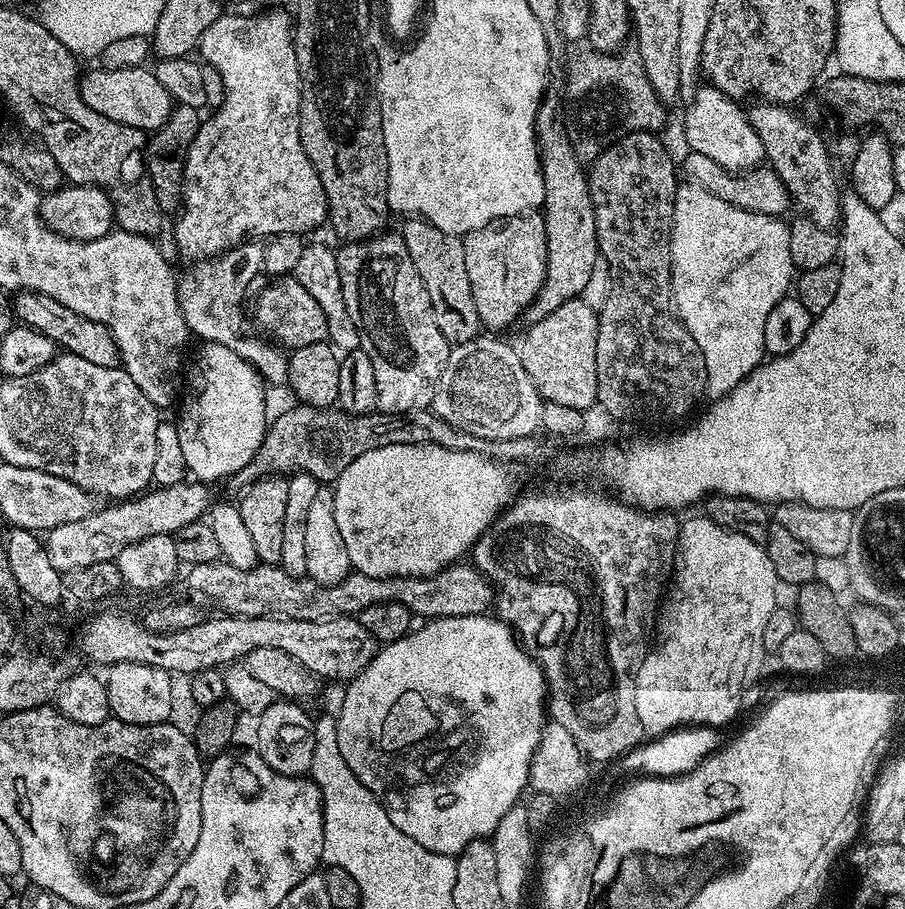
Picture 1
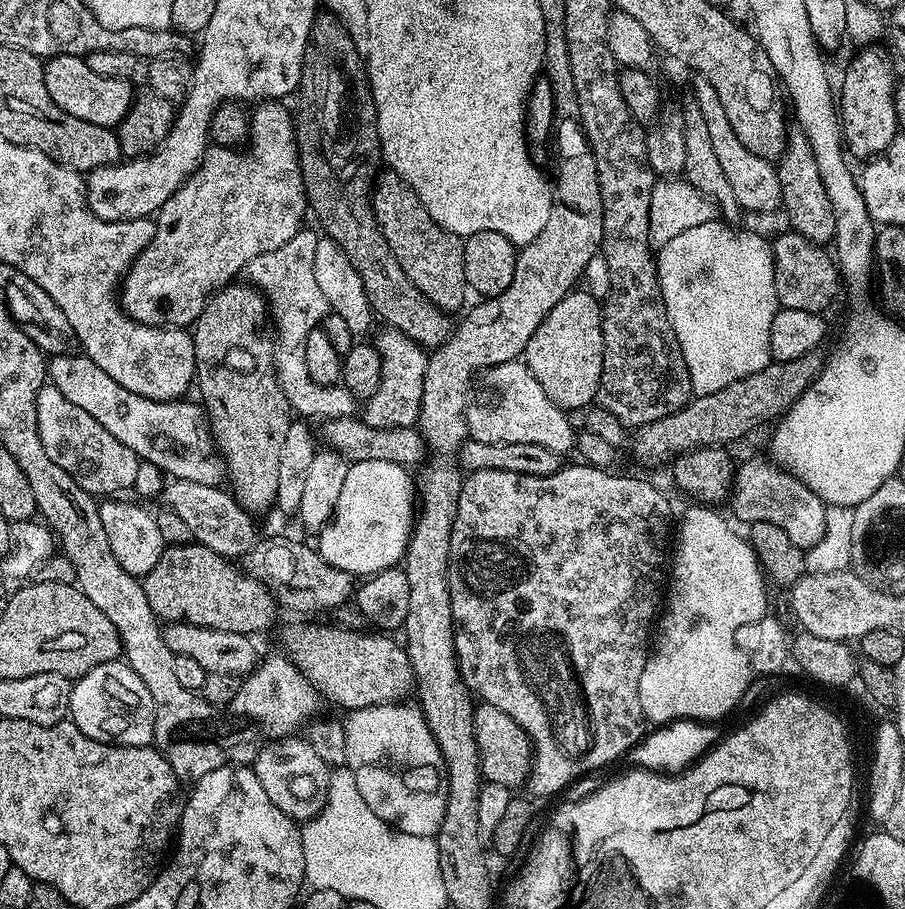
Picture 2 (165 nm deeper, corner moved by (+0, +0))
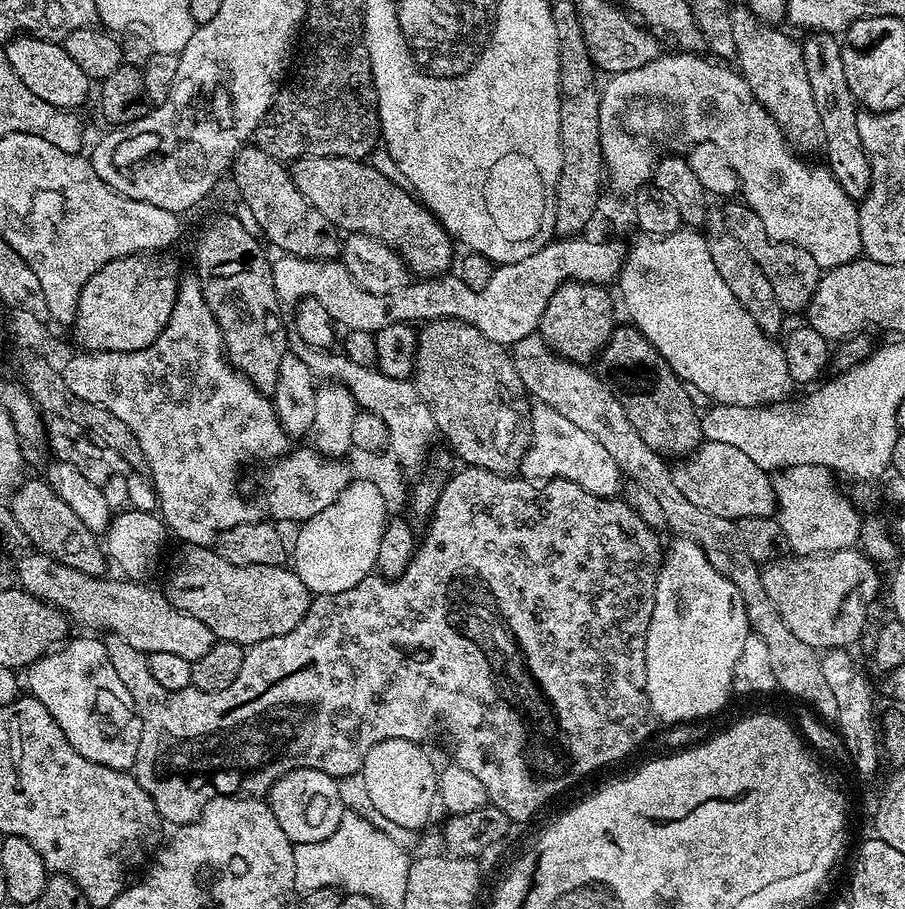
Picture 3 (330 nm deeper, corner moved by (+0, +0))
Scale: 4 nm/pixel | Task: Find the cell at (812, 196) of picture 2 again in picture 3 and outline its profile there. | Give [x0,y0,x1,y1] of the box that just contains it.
[732,6,824,154]

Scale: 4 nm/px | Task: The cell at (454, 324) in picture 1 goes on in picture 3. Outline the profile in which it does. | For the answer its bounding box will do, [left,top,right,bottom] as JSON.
[290,156,454,278]

